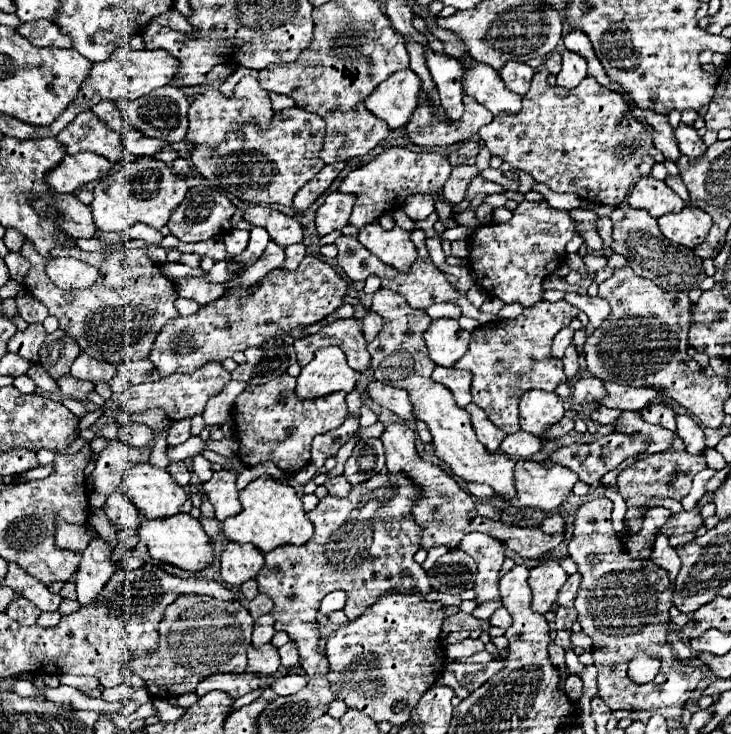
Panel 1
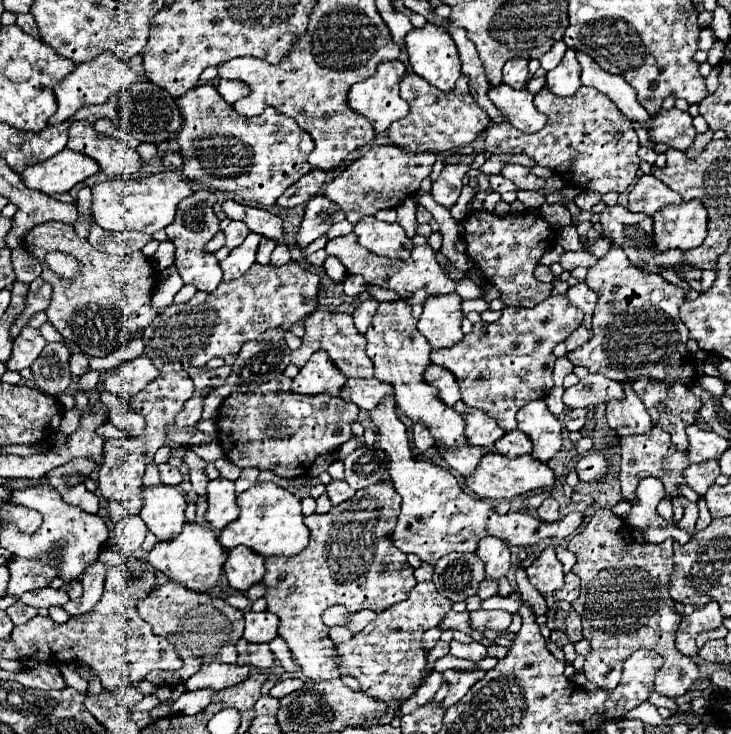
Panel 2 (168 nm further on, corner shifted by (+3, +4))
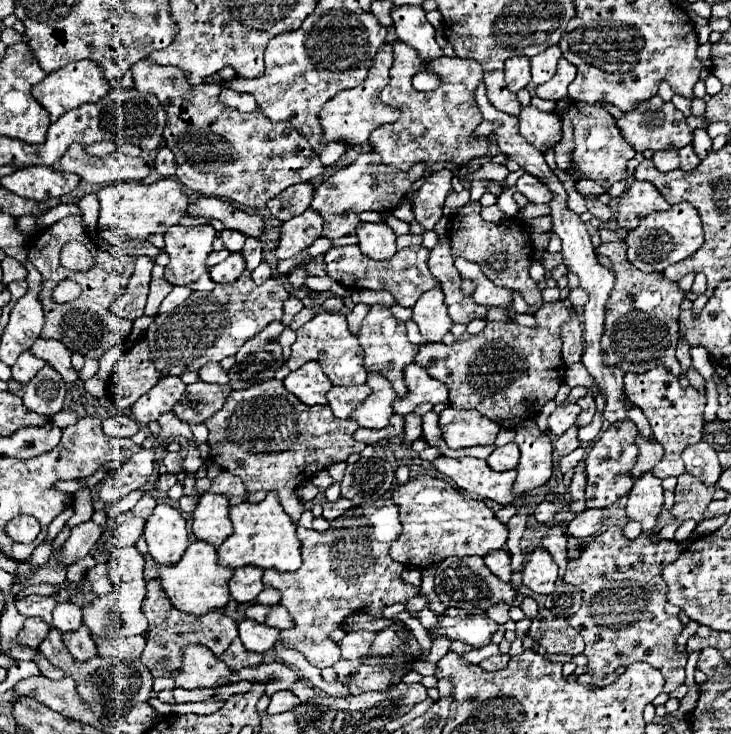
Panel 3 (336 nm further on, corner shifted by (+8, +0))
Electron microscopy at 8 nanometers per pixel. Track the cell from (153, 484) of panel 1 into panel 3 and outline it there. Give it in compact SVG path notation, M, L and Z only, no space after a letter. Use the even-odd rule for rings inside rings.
M157 504L143 532L149 554L157 564L177 564L189 546L189 534L179 510Z

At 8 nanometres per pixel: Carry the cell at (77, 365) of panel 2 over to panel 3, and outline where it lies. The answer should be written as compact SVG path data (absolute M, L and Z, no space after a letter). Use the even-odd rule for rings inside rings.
M39 338L31 346L31 354L37 356L37 358L41 358L41 360L45 360L51 368L55 368L63 376L63 380L67 384L77 382L77 372L71 366L71 352L63 344L55 342L55 340L43 340L43 338Z

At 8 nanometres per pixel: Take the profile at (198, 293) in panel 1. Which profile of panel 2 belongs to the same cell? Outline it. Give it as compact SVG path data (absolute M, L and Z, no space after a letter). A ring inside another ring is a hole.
M196 190L178 204L174 222L166 228L168 240L176 246L176 266L184 284L192 284L202 292L212 292L222 282L222 270L212 254L204 252L206 242L220 230L220 220L214 214L214 204L218 202L212 190Z

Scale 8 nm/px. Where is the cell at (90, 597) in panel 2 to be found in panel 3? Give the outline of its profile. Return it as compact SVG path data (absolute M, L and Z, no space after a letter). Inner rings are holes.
M71 602L57 604L57 608L53 610L53 628L57 628L59 632L73 632L81 626L81 606L75 606Z

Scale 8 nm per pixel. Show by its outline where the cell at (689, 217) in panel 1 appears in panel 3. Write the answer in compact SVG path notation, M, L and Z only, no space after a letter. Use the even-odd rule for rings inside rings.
M687 202L671 206L667 212L653 212L641 220L641 224L631 230L625 238L627 258L641 272L663 272L667 266L681 262L695 254L703 244L703 228L699 214Z

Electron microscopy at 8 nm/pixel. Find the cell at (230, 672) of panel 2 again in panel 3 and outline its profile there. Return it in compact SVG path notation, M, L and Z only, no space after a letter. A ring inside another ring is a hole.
M189 644L183 648L183 664L173 674L175 688L195 690L195 688L211 688L219 678L227 678L231 670L223 664L207 646Z

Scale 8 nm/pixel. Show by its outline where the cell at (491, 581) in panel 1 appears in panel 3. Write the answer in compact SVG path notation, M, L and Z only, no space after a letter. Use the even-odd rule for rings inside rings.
M495 550L495 552L487 554L485 556L485 564L503 582L511 580L511 566L509 566L511 560L509 560L509 552L507 550Z

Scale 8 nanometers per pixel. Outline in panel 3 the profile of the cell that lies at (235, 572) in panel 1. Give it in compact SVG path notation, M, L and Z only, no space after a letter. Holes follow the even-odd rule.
M247 566L247 568L237 568L231 582L229 582L229 590L235 602L239 604L249 604L257 598L257 594L263 590L263 582L261 582L263 570L255 568L255 566Z

